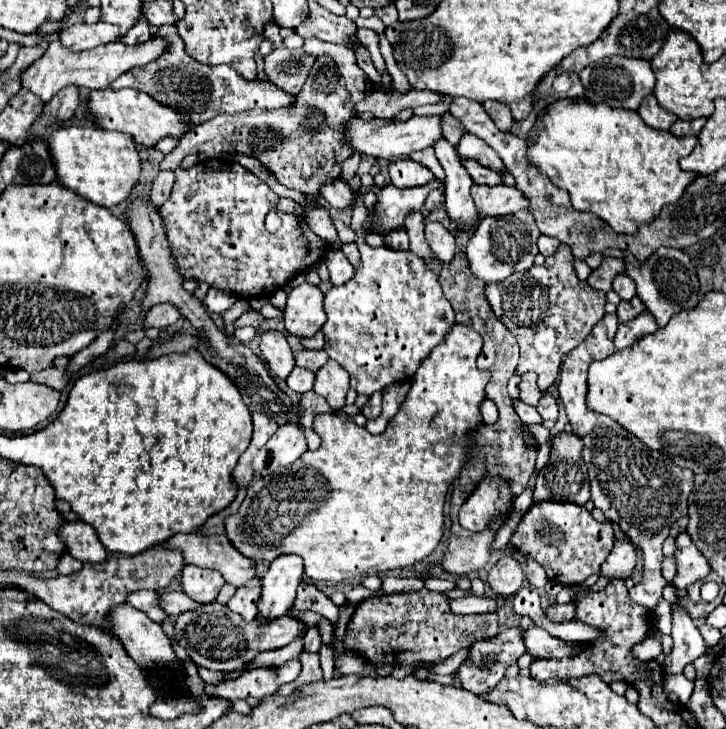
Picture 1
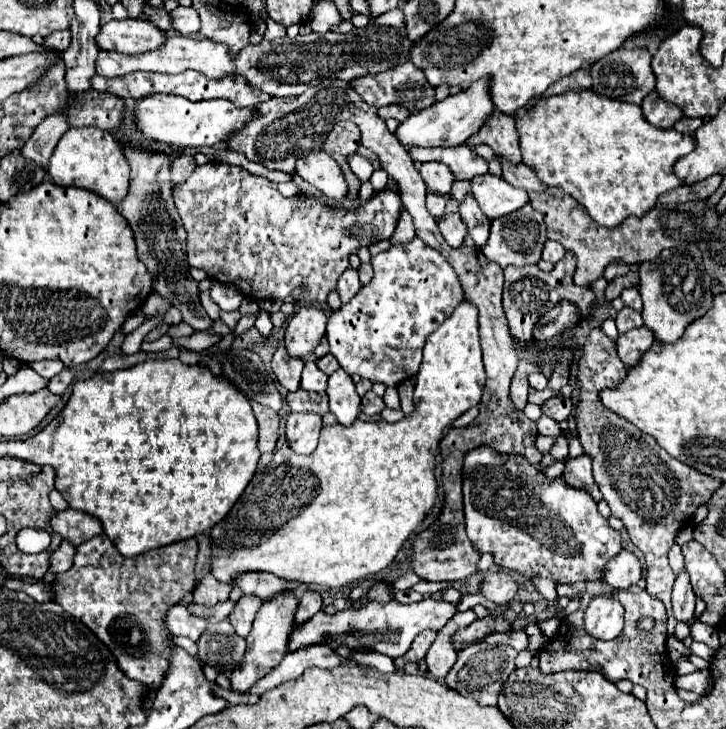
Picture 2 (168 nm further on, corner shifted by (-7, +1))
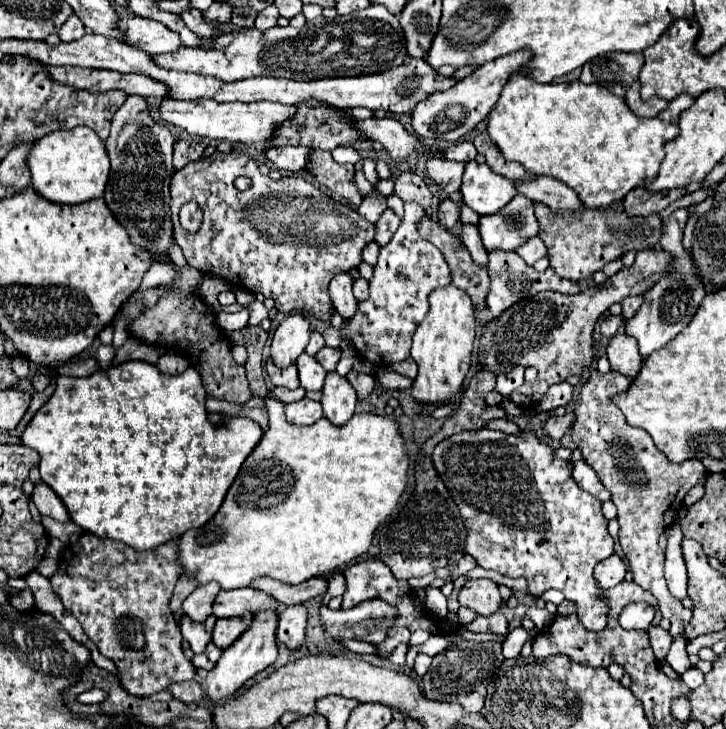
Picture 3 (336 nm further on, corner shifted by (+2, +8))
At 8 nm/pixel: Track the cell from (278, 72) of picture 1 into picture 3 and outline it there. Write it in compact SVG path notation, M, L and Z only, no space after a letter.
M369 6L357 14L343 16L343 20L331 20L331 26L315 26L313 22L307 22L303 28L293 26L273 26L265 32L251 28L241 32L229 32L215 36L213 40L201 38L201 46L181 46L177 54L157 54L151 56L153 62L165 70L185 70L195 72L201 76L213 76L223 82L237 82L245 78L255 76L273 76L273 78L289 78L289 80L321 80L331 76L361 76L361 74L375 74L381 70L389 70L393 66L403 64L407 50L405 50L405 36L399 26L399 20L395 14L389 14L385 6Z

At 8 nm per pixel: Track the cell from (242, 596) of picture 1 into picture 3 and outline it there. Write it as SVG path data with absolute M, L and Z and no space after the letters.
M253 614L217 620L215 630L213 630L213 642L215 642L219 648L231 646L231 644L251 626L251 620L253 620Z

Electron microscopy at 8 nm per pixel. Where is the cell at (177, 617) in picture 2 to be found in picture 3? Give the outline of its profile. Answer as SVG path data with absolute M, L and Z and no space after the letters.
M181 616L179 618L179 630L183 634L183 638L191 644L191 650L195 654L201 654L207 646L207 642L211 640L211 632L215 626L215 616L209 616L205 622L193 622L191 618Z

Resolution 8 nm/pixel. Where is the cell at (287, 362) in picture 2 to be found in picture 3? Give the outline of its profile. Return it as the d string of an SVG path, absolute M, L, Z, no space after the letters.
M269 358L265 368L267 368L267 374L269 374L269 378L275 386L285 386L285 388L291 388L291 390L299 388L299 378L297 378L297 366L295 364L289 366L287 370L277 370L273 360Z

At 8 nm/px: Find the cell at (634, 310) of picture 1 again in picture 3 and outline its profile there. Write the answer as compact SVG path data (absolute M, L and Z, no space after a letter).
M607 316L607 318L601 322L601 334L603 334L605 338L613 338L613 336L617 334L621 322L623 322L623 316Z

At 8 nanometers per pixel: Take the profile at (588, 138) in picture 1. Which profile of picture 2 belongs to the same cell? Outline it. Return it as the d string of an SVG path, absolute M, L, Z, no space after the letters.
M592 89L540 97L524 117L516 117L516 131L522 149L522 163L534 169L540 181L570 193L602 227L616 227L630 215L642 217L642 213L656 205L662 193L680 187L682 181L674 175L672 167L676 159L688 155L696 147L696 141L690 135L650 125L642 117L638 105L614 101Z

